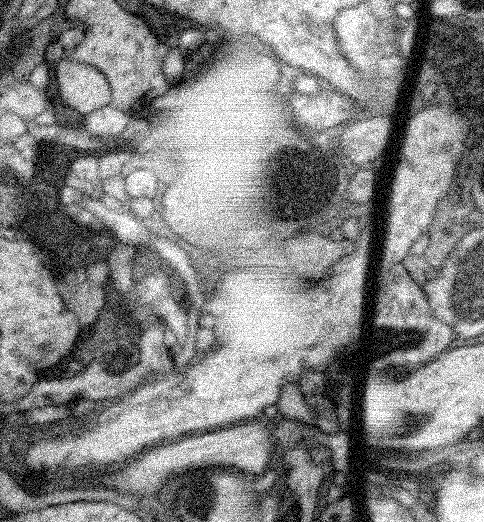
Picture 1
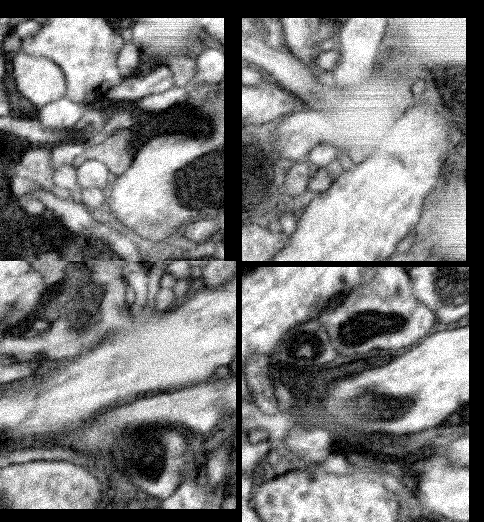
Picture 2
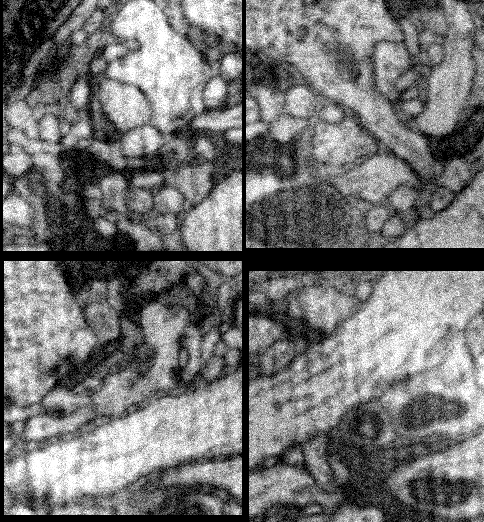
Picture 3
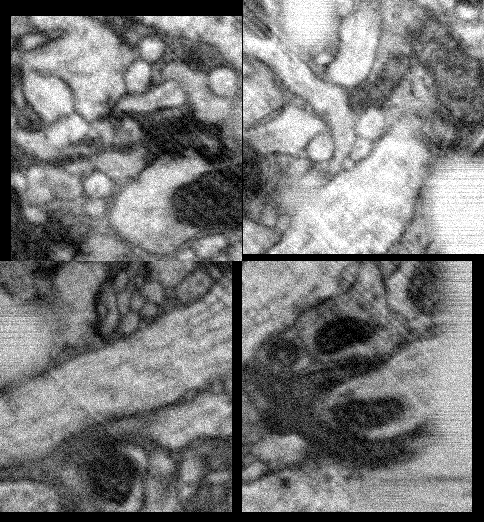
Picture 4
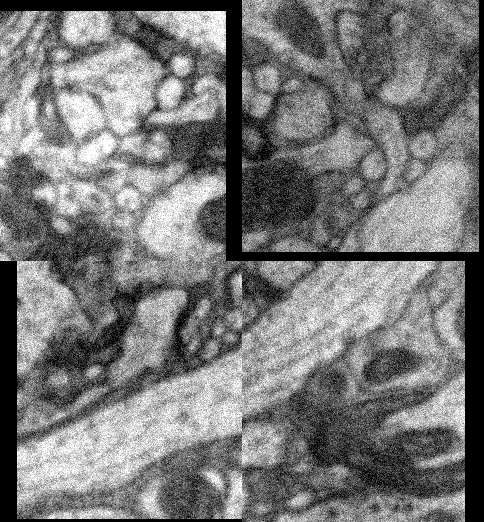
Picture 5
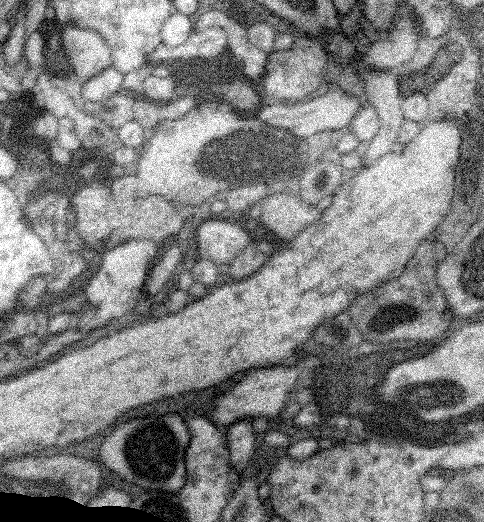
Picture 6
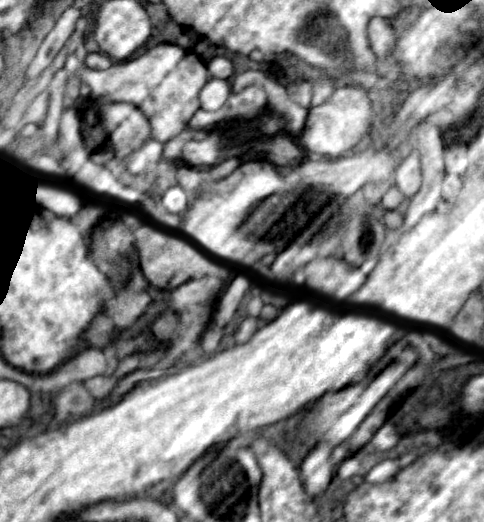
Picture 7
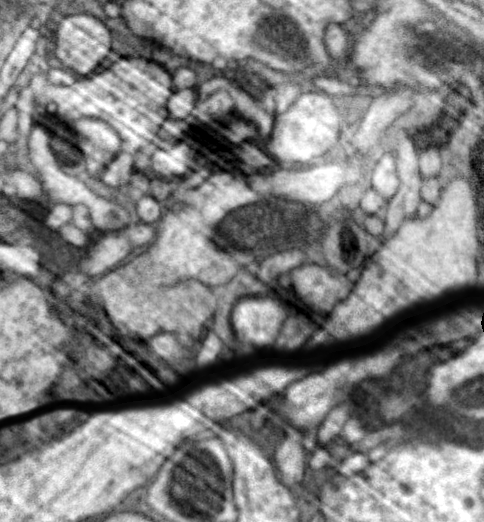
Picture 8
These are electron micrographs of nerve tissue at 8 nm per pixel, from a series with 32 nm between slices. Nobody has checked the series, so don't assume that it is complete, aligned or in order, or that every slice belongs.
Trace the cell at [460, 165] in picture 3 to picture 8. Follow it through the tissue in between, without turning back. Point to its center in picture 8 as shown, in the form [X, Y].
[430, 162]

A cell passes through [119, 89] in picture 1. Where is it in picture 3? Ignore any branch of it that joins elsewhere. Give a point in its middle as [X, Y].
[172, 74]

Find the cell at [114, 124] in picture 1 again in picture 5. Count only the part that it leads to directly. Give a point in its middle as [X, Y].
[102, 147]

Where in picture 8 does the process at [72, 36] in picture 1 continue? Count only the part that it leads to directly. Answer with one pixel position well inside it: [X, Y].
[59, 77]

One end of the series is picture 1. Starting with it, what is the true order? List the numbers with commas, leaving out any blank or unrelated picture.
1, 2, 3, 4, 5, 6, 7, 8

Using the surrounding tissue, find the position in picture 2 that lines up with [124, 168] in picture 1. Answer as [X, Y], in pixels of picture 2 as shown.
[76, 160]

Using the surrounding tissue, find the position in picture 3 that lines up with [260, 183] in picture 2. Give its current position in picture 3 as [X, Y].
[336, 223]

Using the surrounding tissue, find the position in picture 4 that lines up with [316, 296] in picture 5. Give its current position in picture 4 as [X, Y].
[266, 266]

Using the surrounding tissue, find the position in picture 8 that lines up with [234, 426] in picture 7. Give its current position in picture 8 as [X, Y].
[201, 419]

